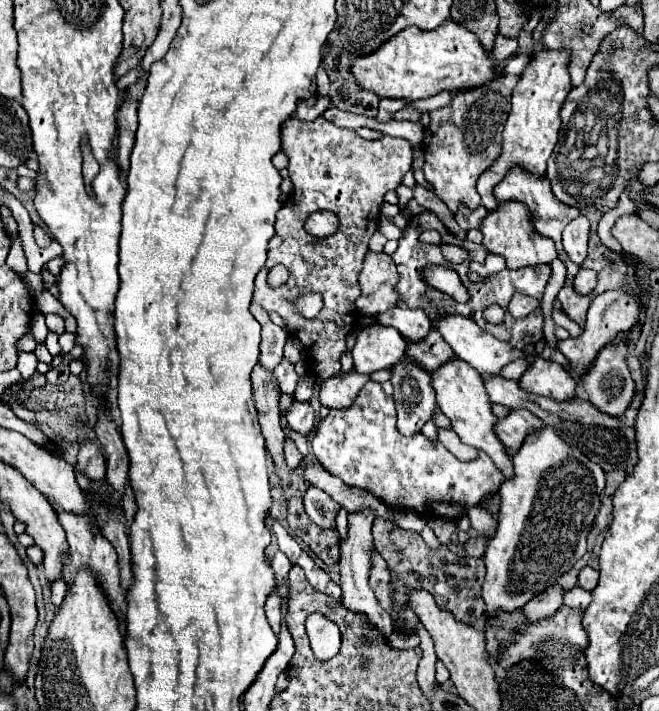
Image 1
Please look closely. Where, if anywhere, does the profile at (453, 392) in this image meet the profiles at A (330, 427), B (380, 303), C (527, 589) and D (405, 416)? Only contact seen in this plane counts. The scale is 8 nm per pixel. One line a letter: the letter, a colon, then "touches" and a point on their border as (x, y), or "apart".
A: touches (493, 463)
B: apart
C: touches (513, 469)
D: touches (433, 389)

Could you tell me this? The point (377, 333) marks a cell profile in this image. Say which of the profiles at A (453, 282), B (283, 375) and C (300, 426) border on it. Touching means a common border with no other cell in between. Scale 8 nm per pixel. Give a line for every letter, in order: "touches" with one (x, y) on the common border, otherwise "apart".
A: apart
B: apart
C: apart

